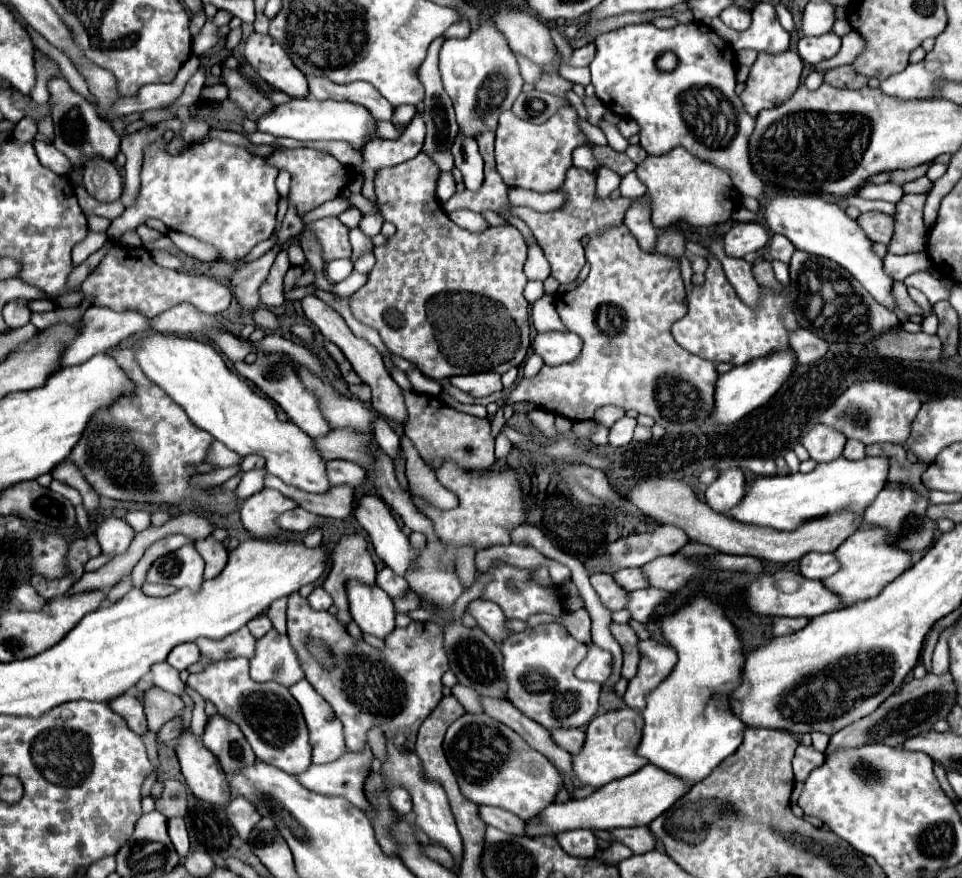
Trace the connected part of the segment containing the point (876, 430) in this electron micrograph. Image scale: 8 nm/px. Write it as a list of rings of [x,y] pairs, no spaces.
[[[860,380],[848,386],[824,412],[818,414],[818,424],[830,426],[842,432],[846,438],[860,440],[864,444],[892,442],[904,444],[910,436],[910,424],[916,418],[922,402],[918,394],[906,387],[886,380]]]

